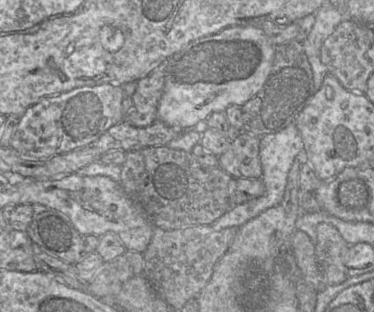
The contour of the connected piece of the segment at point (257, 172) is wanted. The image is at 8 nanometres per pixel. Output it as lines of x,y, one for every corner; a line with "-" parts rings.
240,132
231,141
228,150
218,156
218,167
234,178
260,179
262,166
259,146
259,136

